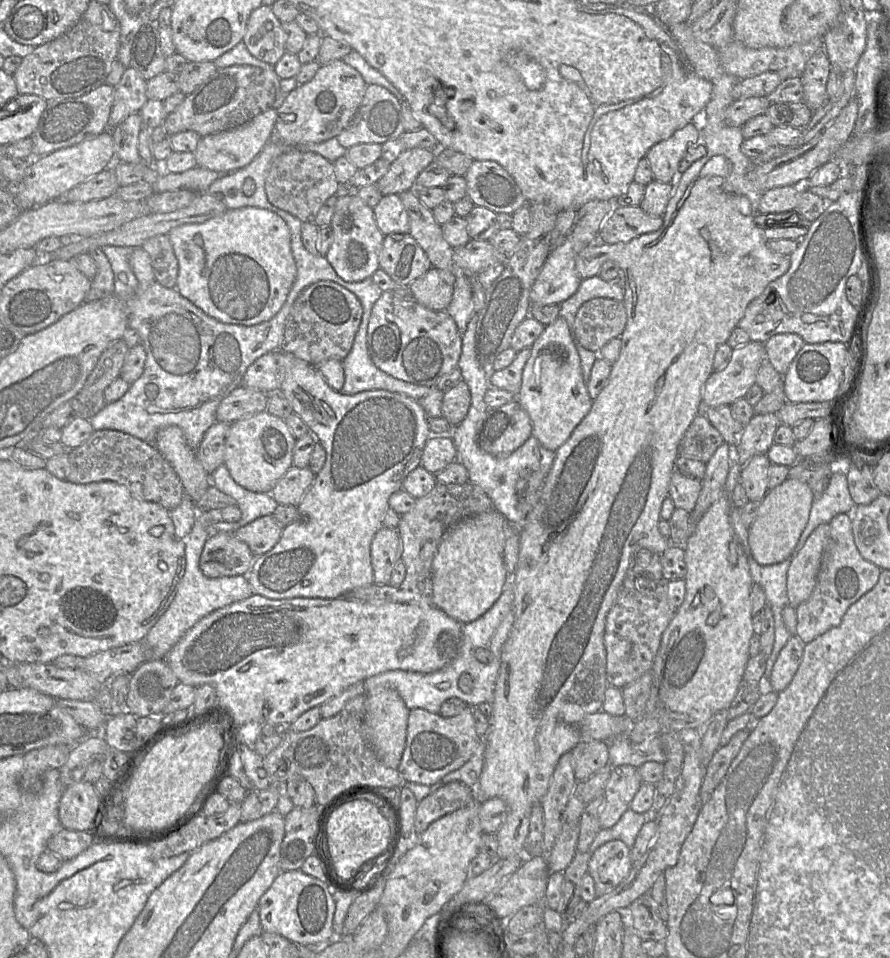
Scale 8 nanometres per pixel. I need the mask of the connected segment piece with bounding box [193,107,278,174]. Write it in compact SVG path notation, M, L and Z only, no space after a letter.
M271 107L241 126L201 137L193 152L197 165L220 174L234 172L247 166L270 140L277 115L277 109Z

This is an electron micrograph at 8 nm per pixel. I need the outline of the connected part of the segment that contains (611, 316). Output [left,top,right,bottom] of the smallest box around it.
[573,298,627,353]

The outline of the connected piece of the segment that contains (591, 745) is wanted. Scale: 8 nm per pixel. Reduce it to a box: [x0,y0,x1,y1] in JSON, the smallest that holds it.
[572,740,609,781]

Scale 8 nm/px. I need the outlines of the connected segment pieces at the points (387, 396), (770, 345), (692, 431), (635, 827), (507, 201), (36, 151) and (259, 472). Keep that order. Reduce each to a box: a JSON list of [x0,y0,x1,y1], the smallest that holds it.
[[247,352,431,599],[764,333,805,375],[679,413,724,464],[589,808,651,855],[464,160,527,214],[30,83,114,157],[223,411,296,493]]

